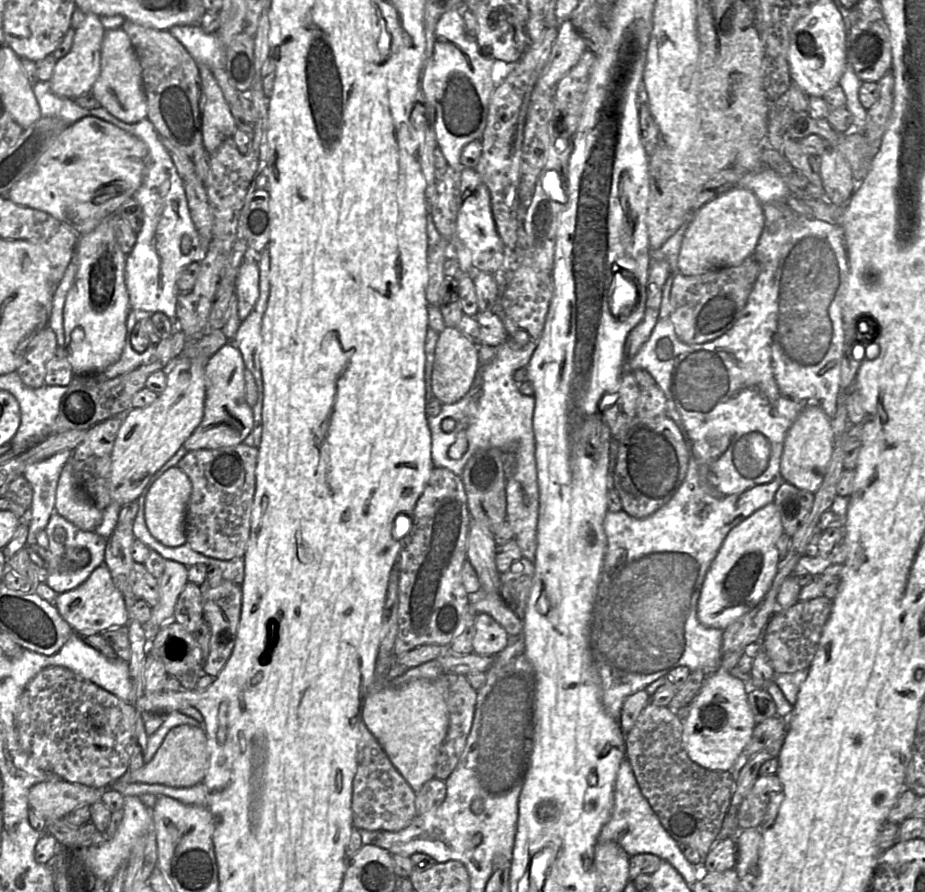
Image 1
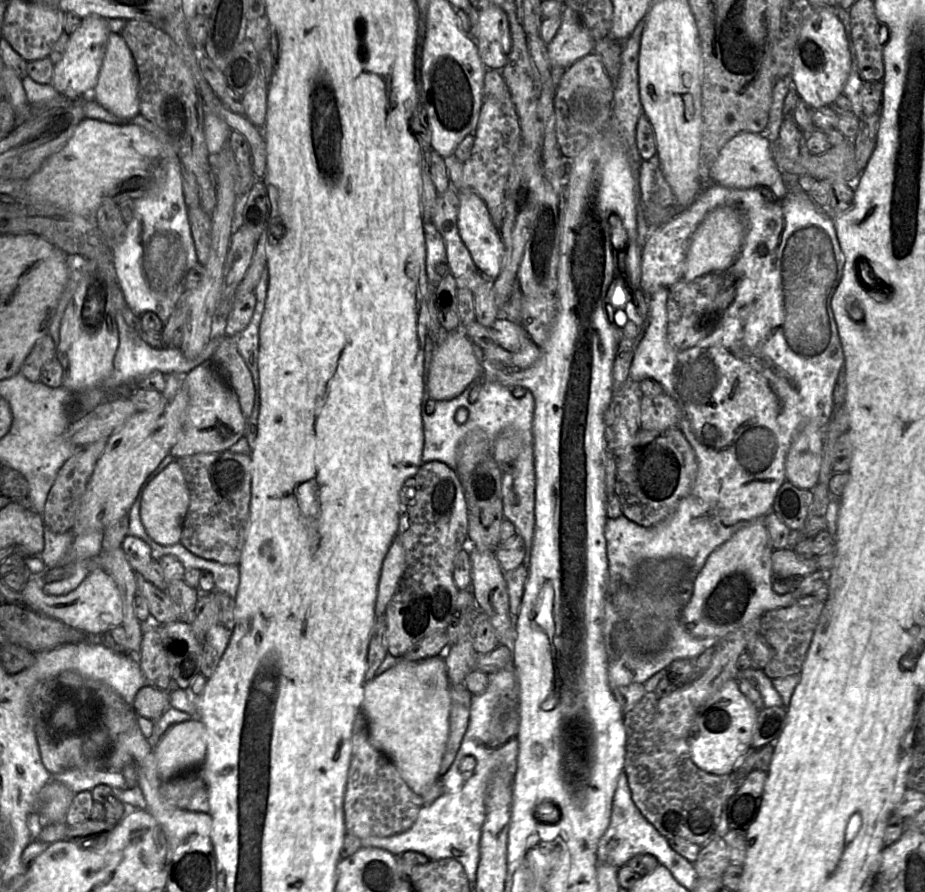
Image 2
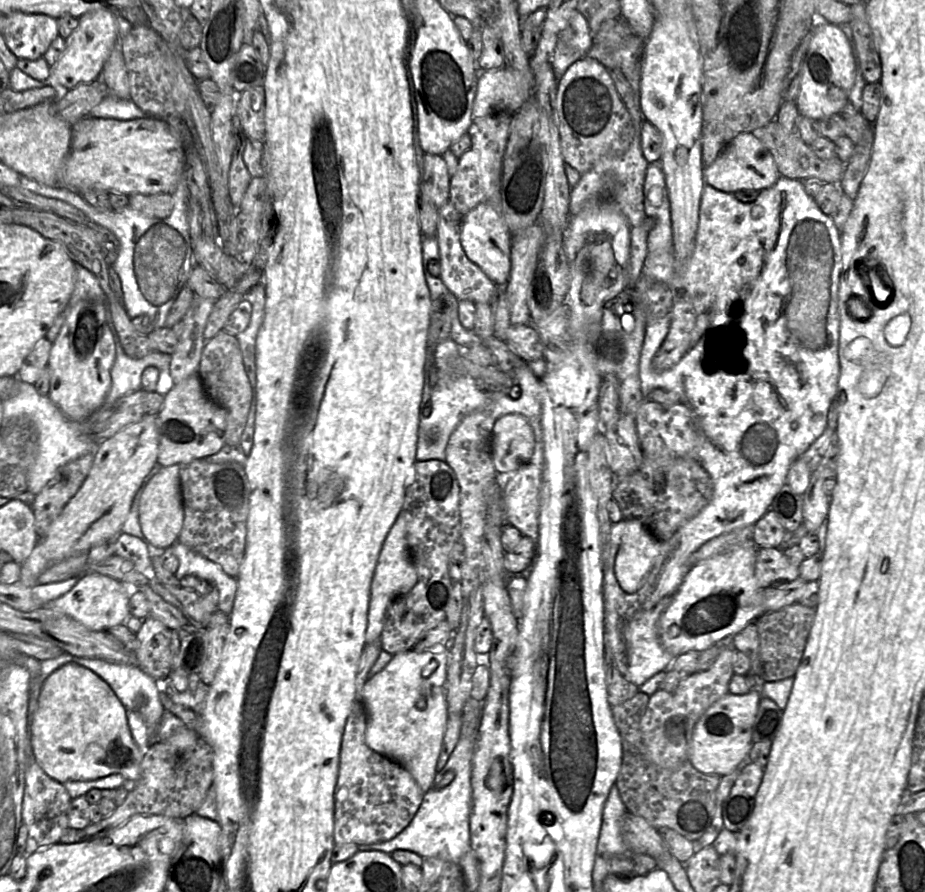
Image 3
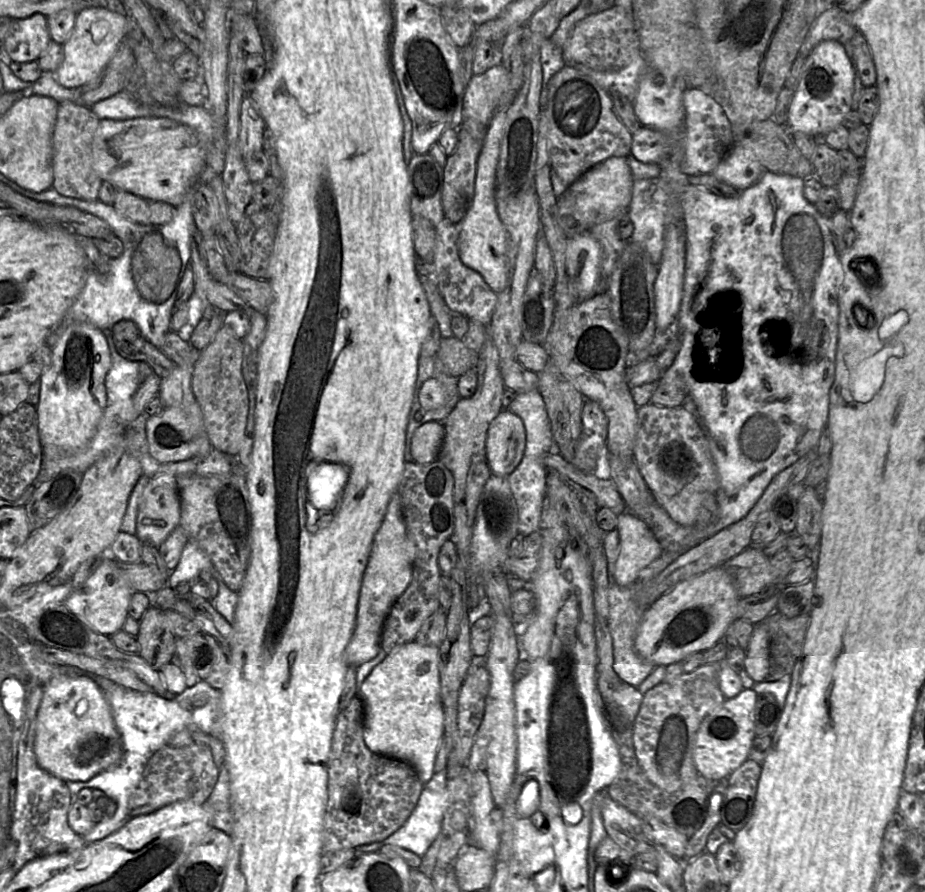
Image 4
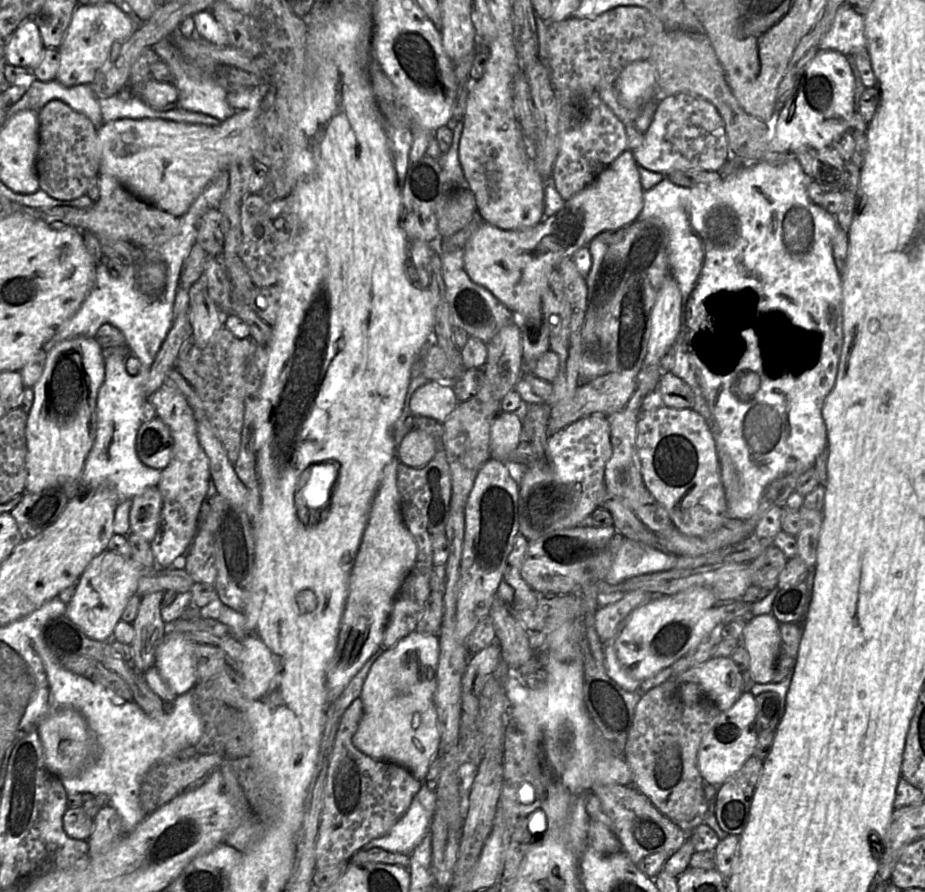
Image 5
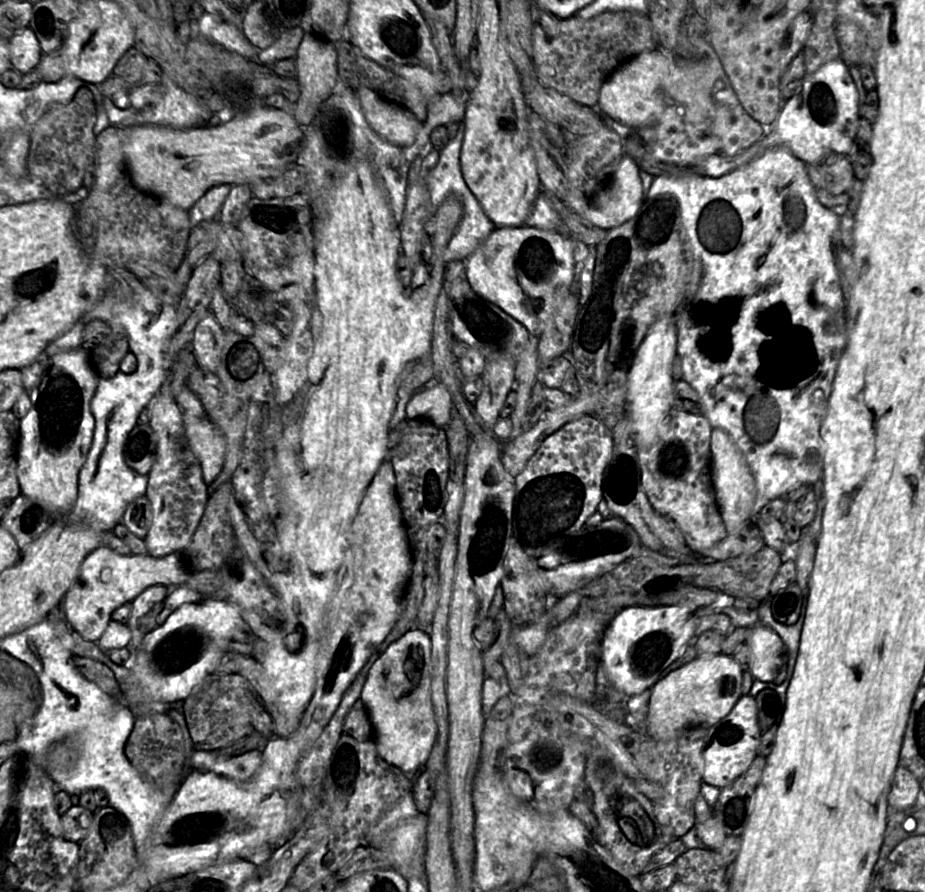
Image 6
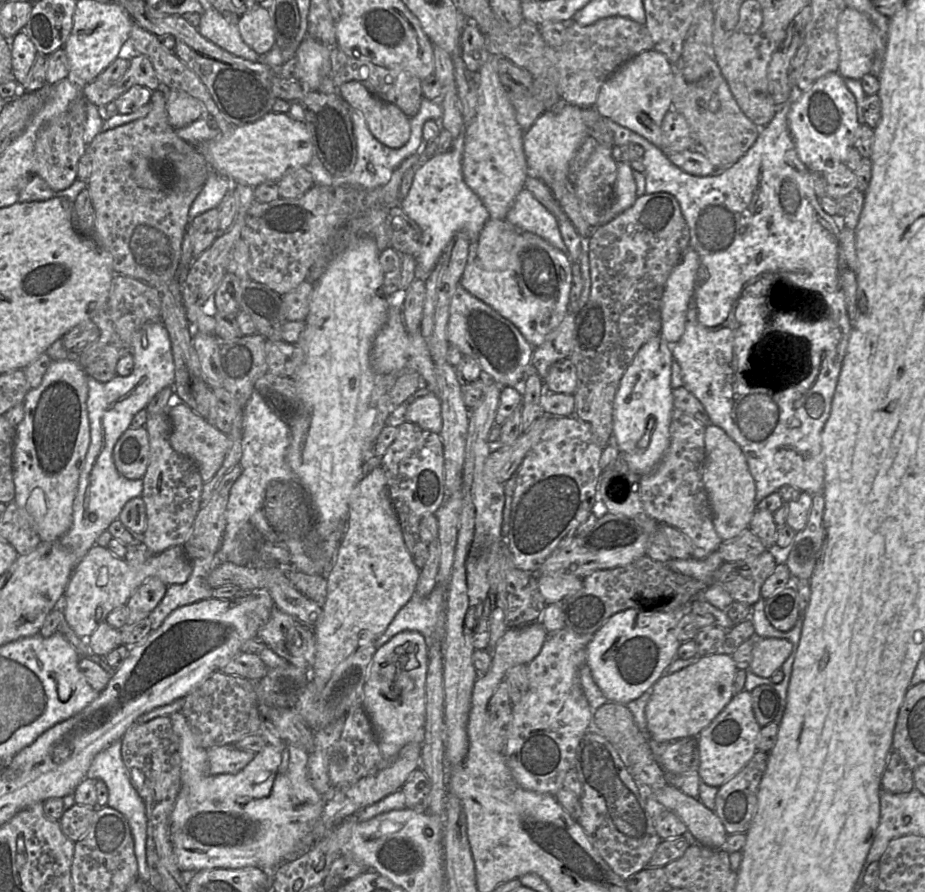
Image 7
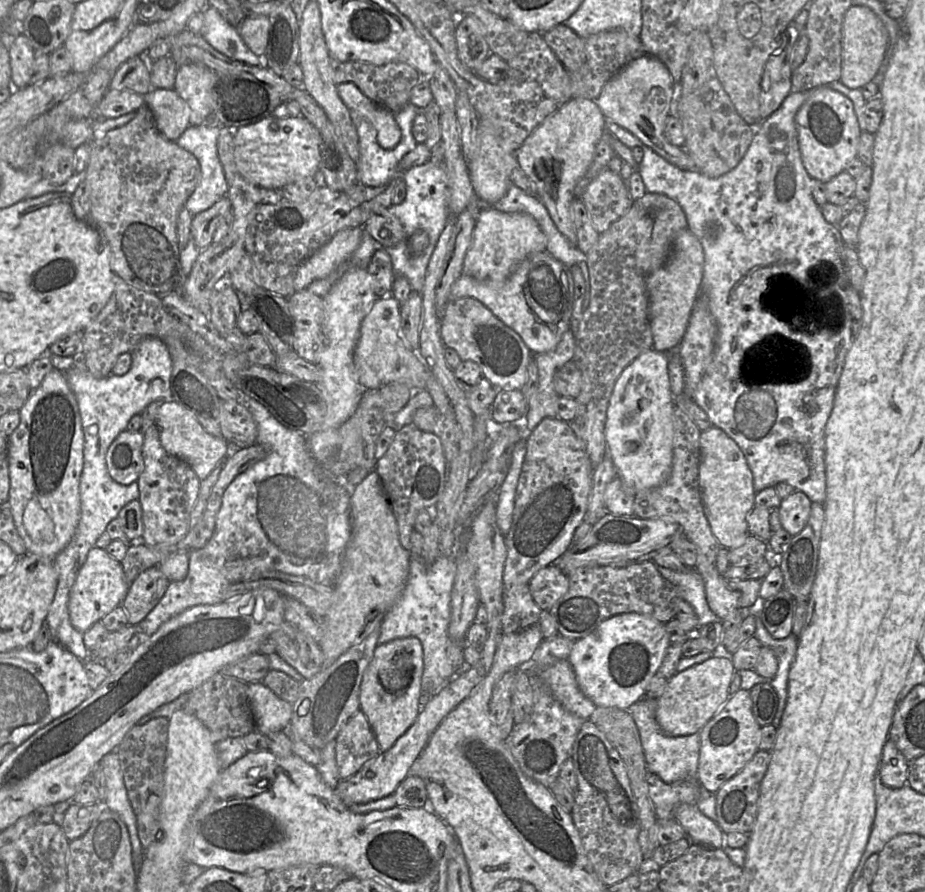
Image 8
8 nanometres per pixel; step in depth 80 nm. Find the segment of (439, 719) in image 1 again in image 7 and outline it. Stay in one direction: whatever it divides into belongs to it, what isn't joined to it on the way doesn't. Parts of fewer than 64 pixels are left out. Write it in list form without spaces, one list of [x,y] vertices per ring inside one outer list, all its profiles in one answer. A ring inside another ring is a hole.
[[[403,631],[377,648],[363,686],[362,707],[375,730],[379,749],[388,762],[411,742],[423,743],[426,722],[425,685],[428,647],[422,634]]]

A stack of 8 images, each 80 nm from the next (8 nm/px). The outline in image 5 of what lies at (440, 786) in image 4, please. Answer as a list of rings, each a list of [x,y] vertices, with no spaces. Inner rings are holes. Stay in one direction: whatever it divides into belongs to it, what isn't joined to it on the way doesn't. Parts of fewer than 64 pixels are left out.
[[[422,784],[407,812],[384,836],[376,838],[361,850],[374,848],[388,852],[410,855],[429,832],[432,815],[436,807],[436,793]]]

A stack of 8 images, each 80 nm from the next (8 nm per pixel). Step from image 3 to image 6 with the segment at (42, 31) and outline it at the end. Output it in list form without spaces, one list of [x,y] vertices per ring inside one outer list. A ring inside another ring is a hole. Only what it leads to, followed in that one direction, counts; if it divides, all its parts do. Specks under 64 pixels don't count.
[[[29,27],[16,33],[9,40],[9,47],[11,65],[22,75],[34,70],[43,56],[39,41]]]

